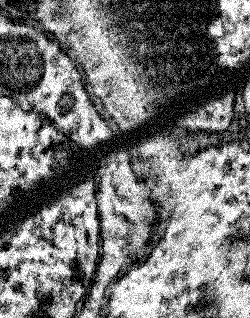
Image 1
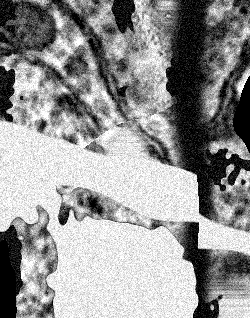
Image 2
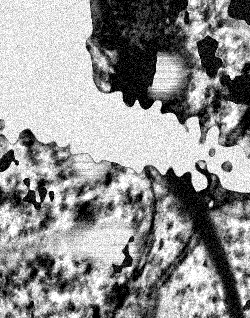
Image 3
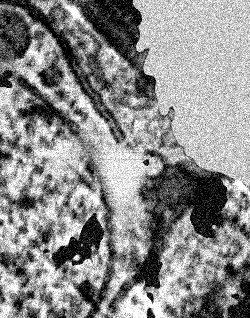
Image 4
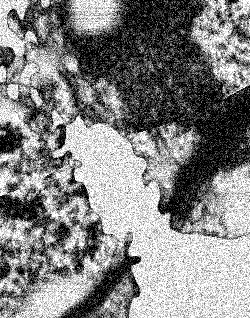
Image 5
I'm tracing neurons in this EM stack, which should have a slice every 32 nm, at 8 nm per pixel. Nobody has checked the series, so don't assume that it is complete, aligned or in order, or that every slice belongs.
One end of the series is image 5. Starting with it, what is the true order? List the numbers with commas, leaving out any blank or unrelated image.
5, 3, 2, 1, 4

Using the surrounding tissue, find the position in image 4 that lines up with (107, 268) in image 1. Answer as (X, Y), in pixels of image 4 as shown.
(115, 284)

